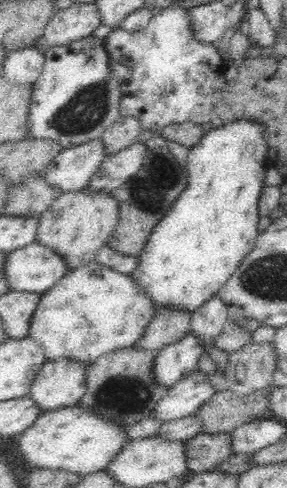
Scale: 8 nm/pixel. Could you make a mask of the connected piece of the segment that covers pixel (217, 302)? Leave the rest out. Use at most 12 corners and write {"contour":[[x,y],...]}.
{"contour":[[220,297],[191,313],[190,335],[209,352],[227,323]]}

